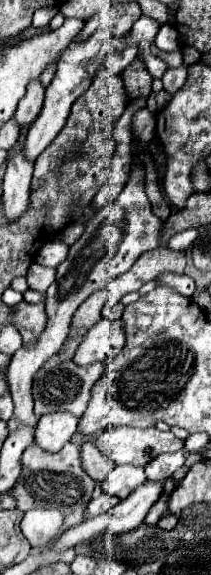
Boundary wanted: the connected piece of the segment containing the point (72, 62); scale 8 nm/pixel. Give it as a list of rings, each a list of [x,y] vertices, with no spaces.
[[[140,17],[134,27],[130,29],[130,33],[126,33],[122,39],[116,39],[110,31],[96,31],[88,41],[84,43],[72,43],[62,59],[58,61],[58,71],[56,71],[56,77],[52,79],[52,83],[46,87],[46,101],[44,101],[44,107],[40,111],[40,117],[34,121],[34,125],[30,127],[28,135],[26,135],[26,143],[24,143],[24,157],[30,161],[30,163],[36,163],[38,155],[54,141],[54,137],[62,131],[62,127],[66,125],[66,119],[70,115],[70,107],[72,103],[78,99],[78,95],[82,95],[88,87],[90,87],[90,79],[94,77],[98,65],[104,63],[104,59],[114,53],[116,49],[122,49],[130,43],[142,43],[142,41],[148,41],[152,43],[156,33],[158,33],[160,25],[150,19],[150,17]]]

